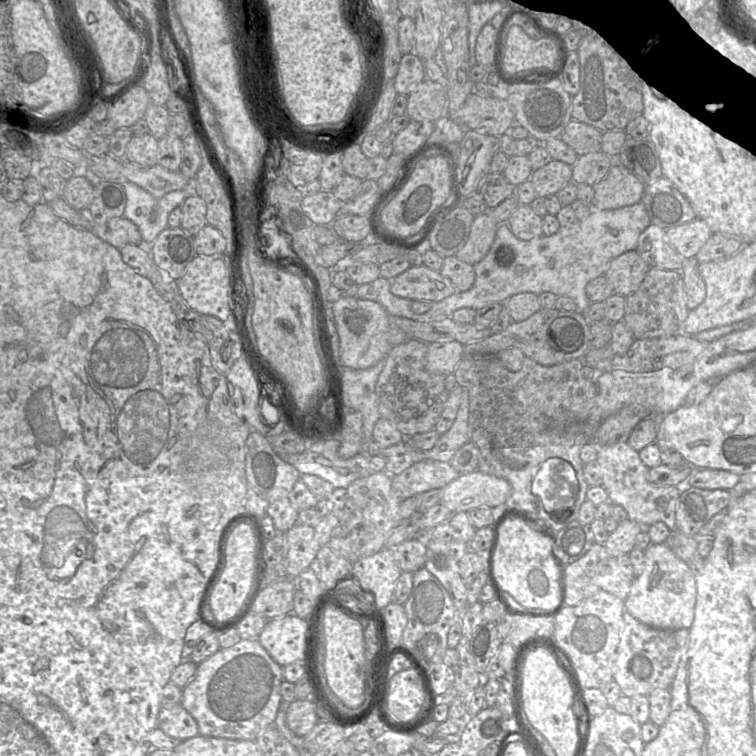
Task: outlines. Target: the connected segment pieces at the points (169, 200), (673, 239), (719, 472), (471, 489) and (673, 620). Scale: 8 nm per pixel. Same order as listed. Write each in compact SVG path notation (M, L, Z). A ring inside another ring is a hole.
M124 181L123 187L126 193L126 206L123 217L129 219L138 227L142 236L143 246L147 247L150 251L150 246L158 235L168 227L170 213L173 209L182 205L190 191L175 190L165 194L161 198L156 198L145 189L130 181Z
M699 218L665 230L668 243L688 260L695 258L711 235L709 226Z
M704 468L694 470L691 475L676 485L680 494L689 488L734 489L742 480L741 474L724 469Z
M478 470L460 474L440 489L440 503L451 513L473 508L493 508L504 504L510 493L509 482Z
M651 543L644 553L645 567L631 582L630 591L624 600L625 610L643 624L654 628L689 629L694 621L697 599L695 575L686 562L665 543Z

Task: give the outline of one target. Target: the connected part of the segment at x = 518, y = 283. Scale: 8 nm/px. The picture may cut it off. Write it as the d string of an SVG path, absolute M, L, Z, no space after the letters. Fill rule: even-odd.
M635 203L630 206L610 210L592 209L583 220L560 227L550 236L538 236L531 240L515 237L507 223L498 224L495 239L486 256L474 265L475 280L466 291L435 302L423 314L415 314L410 309L411 300L395 296L390 291L391 280L378 277L376 280L361 284L355 297L372 300L382 305L390 316L399 316L419 322L430 322L450 318L460 308L478 310L489 304L504 303L509 297L522 292L537 295L551 292L557 296L567 296L574 300L578 312L584 312L591 301L585 287L587 283L604 275L610 262L617 256L636 249L641 233L651 224L645 206Z

